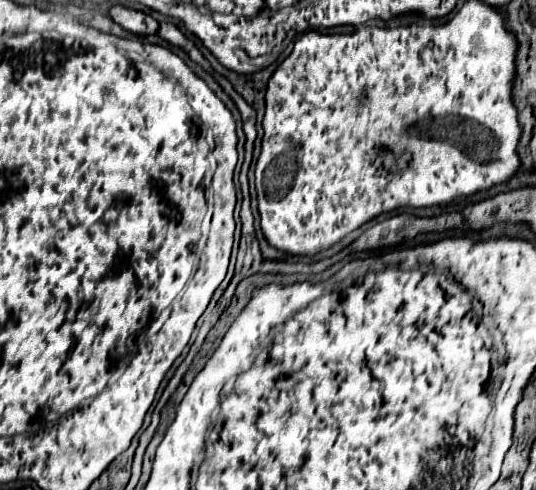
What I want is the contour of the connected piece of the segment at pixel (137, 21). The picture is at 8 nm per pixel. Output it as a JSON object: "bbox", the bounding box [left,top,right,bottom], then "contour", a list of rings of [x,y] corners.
{"bbox":[110,7,160,37],"contour":[[[112,7],[110,9],[110,17],[126,31],[130,33],[136,33],[136,35],[142,35],[142,37],[148,37],[148,35],[156,35],[160,25],[158,21],[144,13],[144,11],[138,11],[138,9],[126,9],[126,7]]]}

